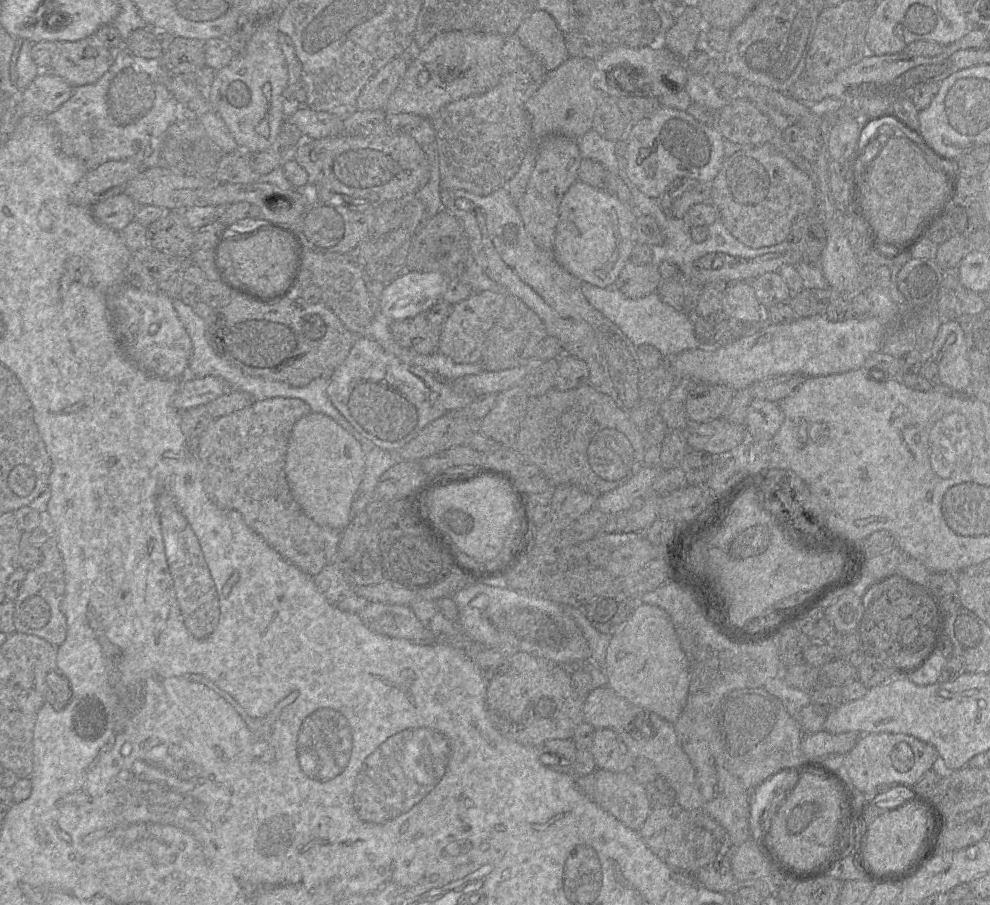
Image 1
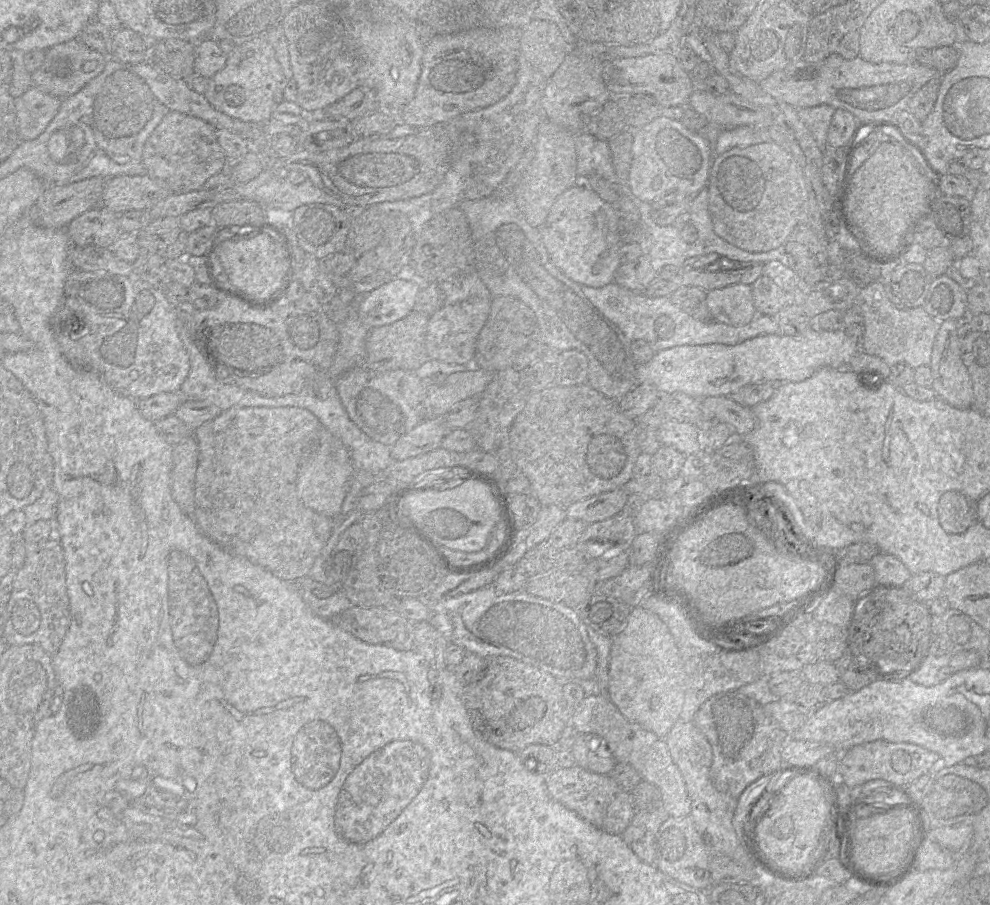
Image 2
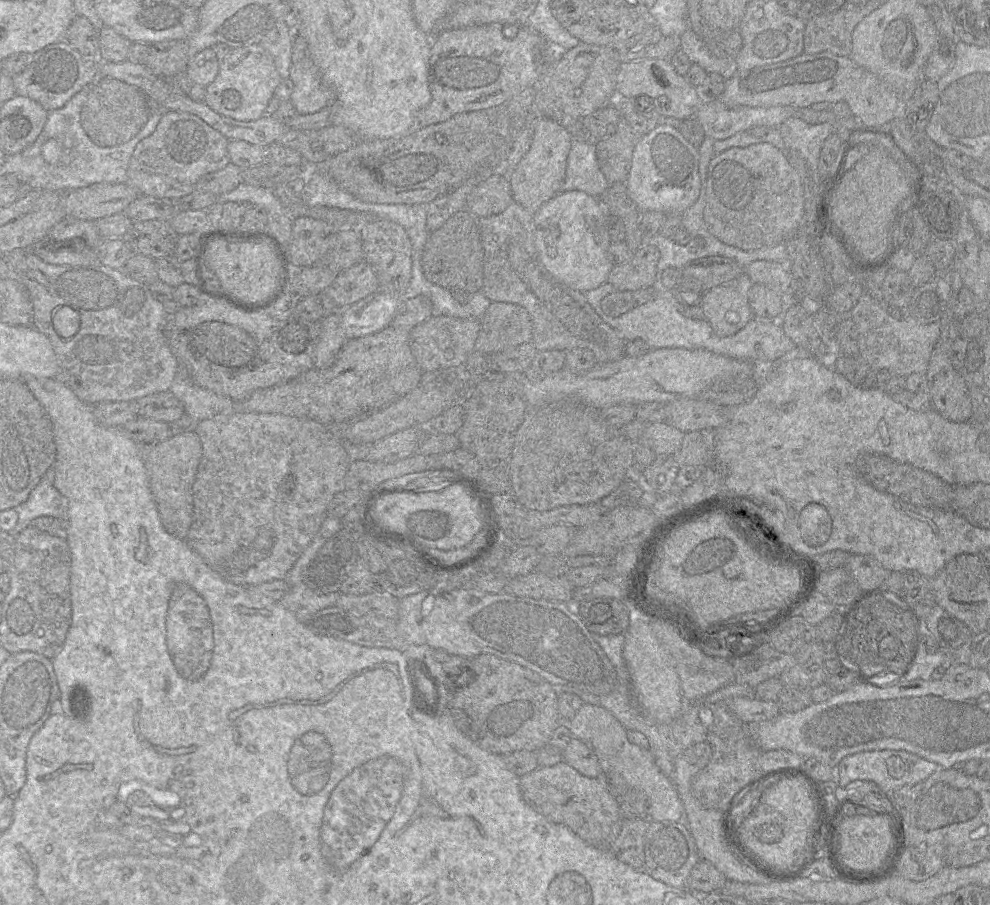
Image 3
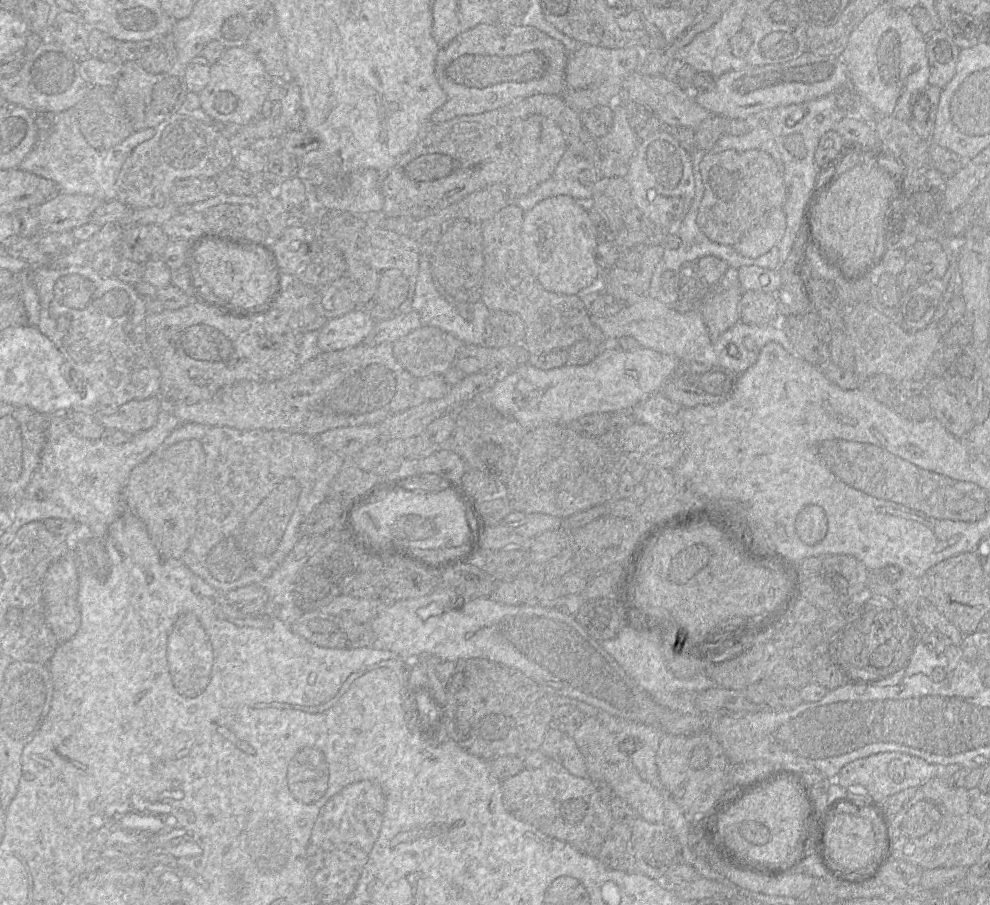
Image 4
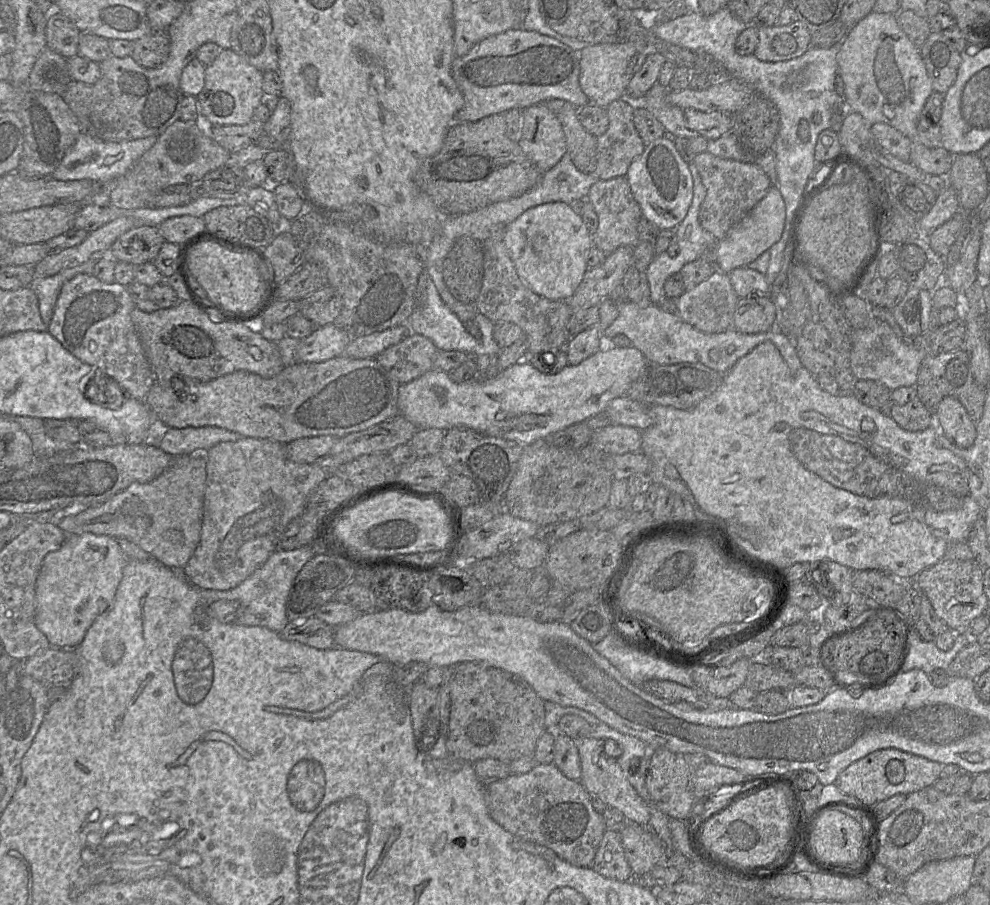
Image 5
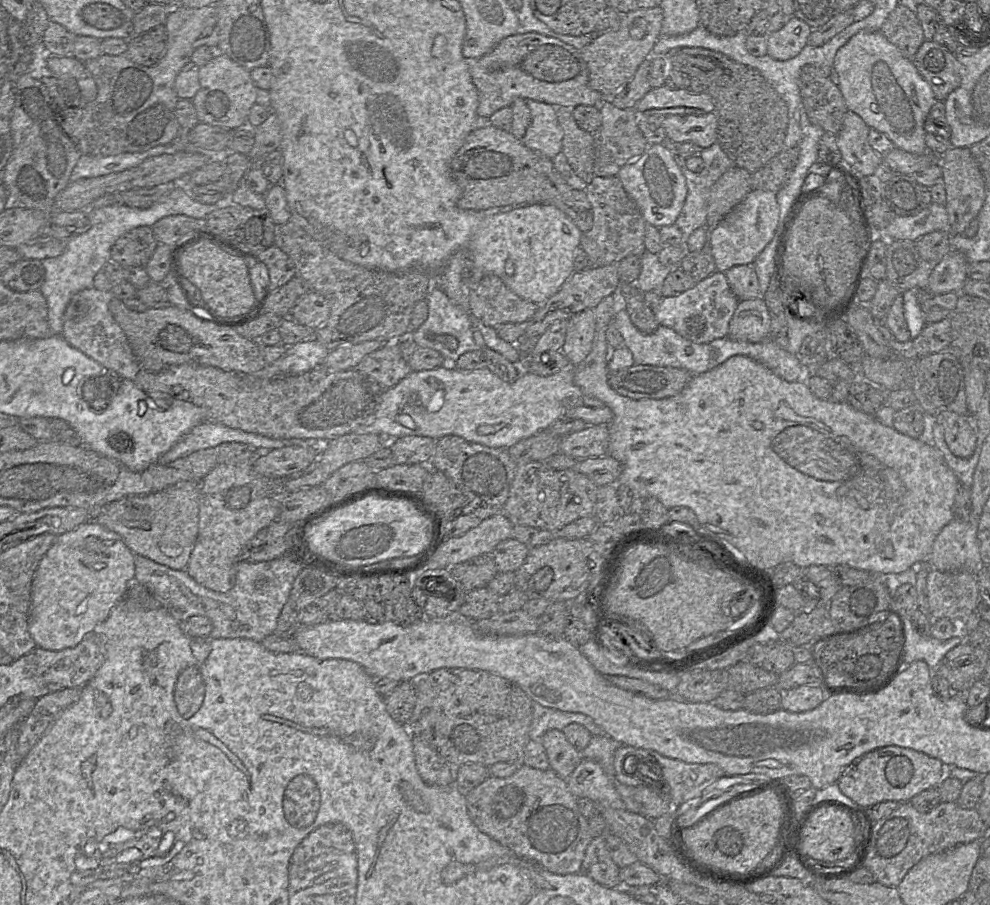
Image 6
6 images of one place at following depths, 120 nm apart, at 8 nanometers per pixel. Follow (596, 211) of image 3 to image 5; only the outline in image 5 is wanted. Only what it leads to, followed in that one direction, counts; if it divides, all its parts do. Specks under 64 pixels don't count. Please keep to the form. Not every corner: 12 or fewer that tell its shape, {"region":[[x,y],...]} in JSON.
{"region":[[576,206],[532,207],[505,227],[524,284],[569,299],[593,236]]}

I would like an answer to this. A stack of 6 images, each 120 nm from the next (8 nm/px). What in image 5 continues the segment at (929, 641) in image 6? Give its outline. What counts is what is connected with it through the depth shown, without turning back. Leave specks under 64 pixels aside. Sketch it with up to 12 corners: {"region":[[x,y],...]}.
{"region":[[909,626],[902,672],[946,670],[958,652],[974,641],[956,633],[942,651]]}

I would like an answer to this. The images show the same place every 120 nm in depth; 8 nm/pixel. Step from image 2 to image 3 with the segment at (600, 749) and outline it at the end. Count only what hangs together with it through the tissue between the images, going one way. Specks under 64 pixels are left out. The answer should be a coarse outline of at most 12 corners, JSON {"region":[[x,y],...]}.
{"region":[[573,737],[563,760],[587,777],[603,773],[589,744]]}

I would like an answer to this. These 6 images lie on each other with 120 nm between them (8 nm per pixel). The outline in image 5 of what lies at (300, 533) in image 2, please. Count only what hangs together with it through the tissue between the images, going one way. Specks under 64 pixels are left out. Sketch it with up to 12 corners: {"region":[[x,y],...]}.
{"region":[[258,438],[205,453],[183,576],[238,586],[329,474]]}

